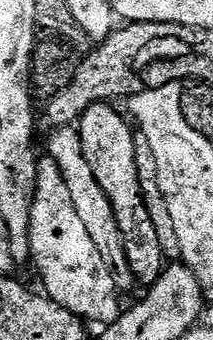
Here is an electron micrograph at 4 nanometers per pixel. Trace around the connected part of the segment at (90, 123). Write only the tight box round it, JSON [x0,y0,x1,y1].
[76,103,164,285]

